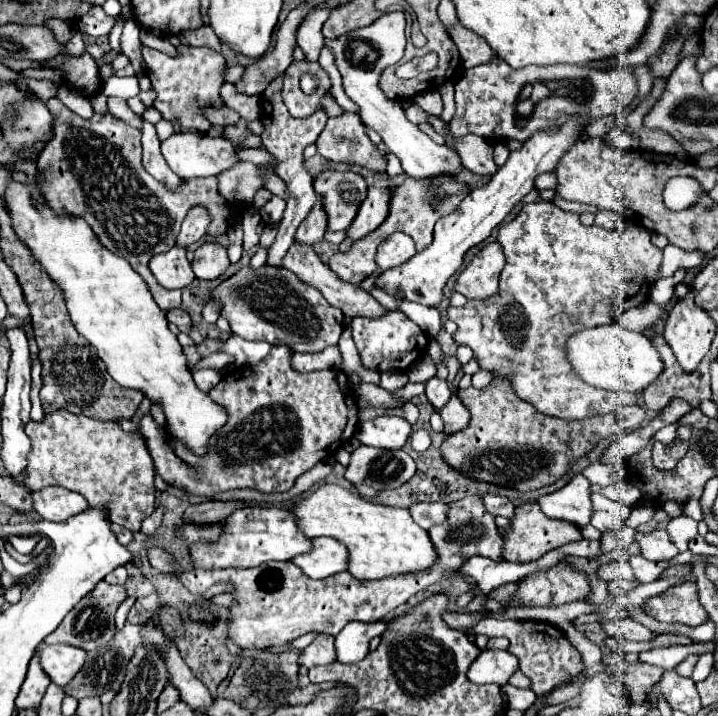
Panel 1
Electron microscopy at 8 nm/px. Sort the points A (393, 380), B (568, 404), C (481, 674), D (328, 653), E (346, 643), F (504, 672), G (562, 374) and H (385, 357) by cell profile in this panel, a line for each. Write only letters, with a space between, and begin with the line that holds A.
A
B G
C F
D
E
H

